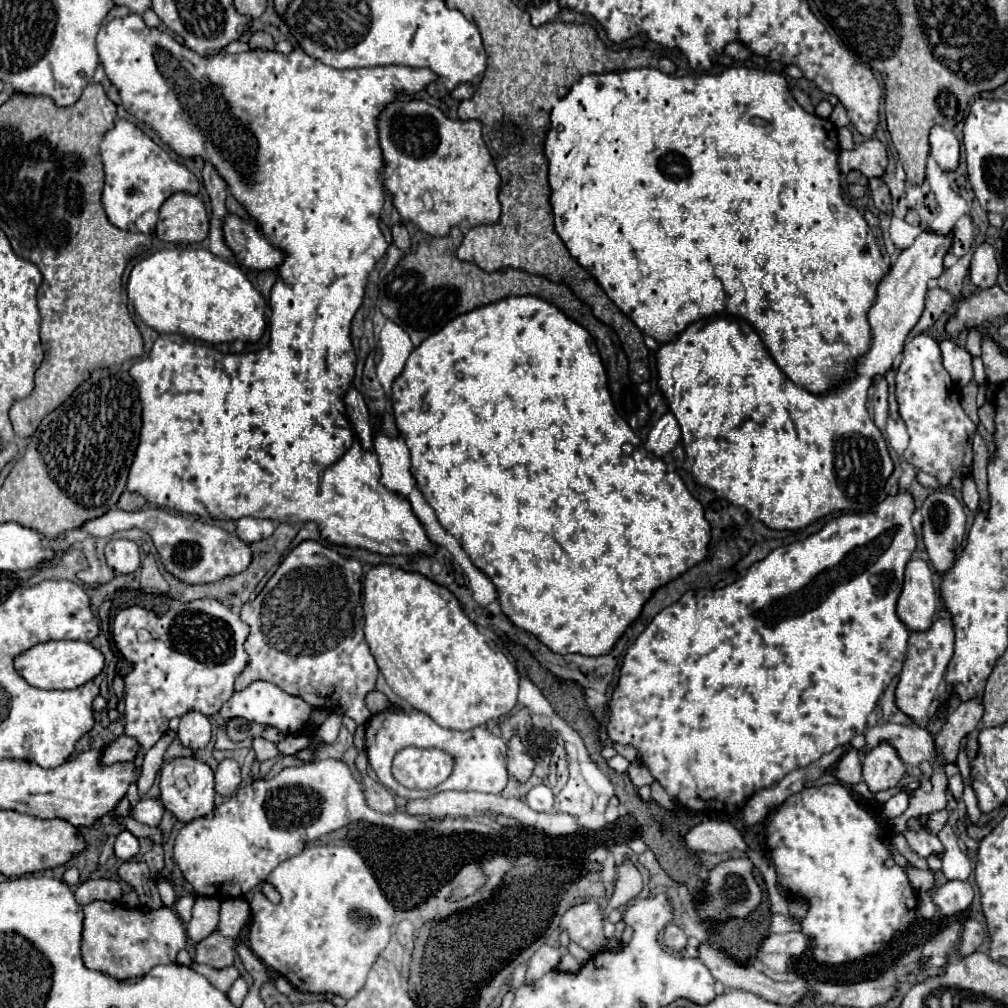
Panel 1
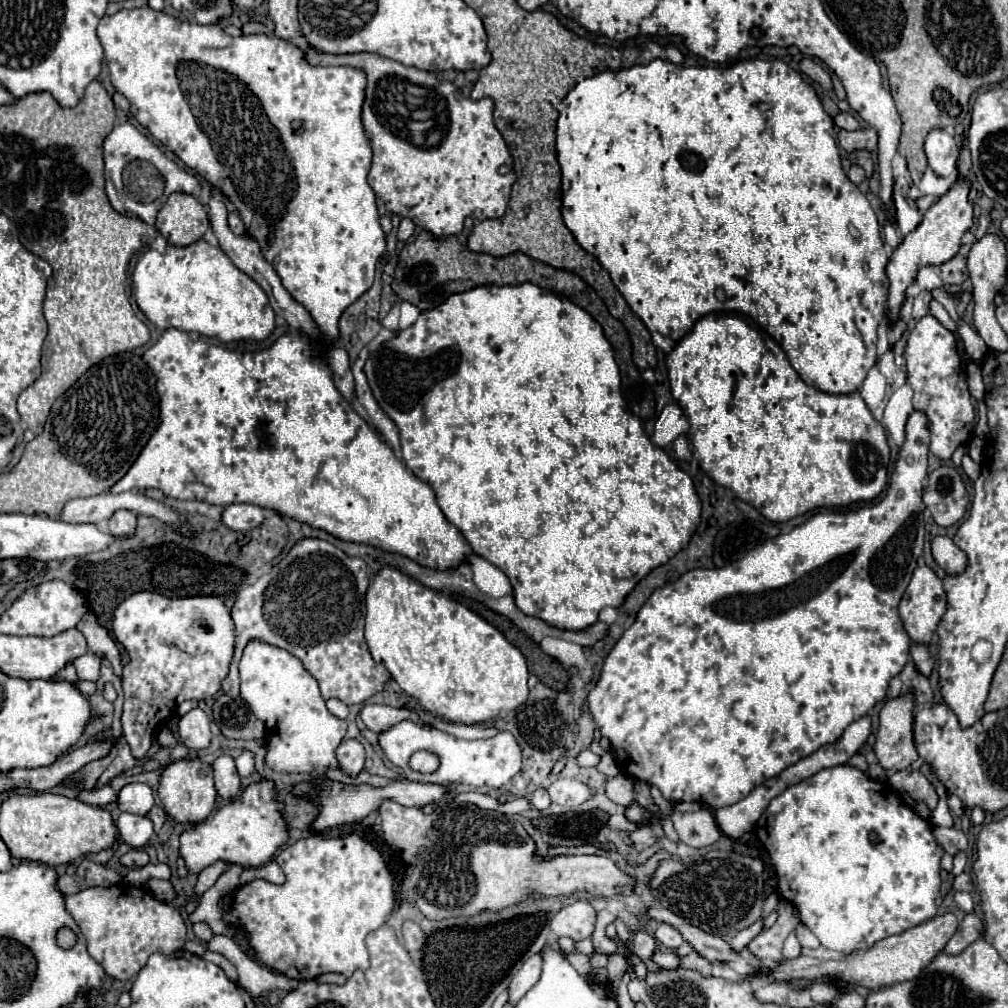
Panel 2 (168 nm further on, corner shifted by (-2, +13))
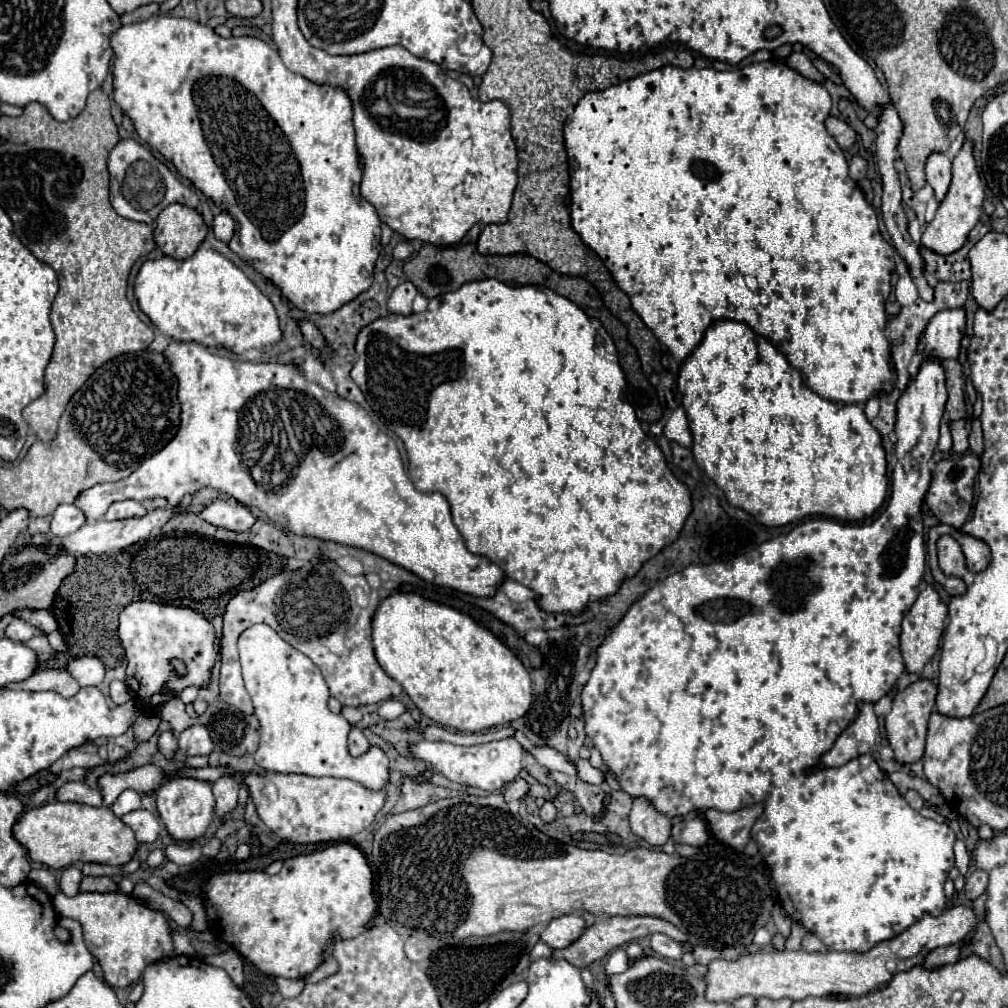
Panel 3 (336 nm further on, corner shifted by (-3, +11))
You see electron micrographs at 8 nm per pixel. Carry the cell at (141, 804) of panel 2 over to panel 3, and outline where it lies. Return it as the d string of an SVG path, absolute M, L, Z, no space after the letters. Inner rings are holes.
M125 789L119 797L117 797L117 801L113 803L113 813L117 815L117 817L123 817L123 815L127 815L127 813L131 813L131 811L137 811L137 809L141 809L141 793L137 793L137 791L133 791L133 789Z

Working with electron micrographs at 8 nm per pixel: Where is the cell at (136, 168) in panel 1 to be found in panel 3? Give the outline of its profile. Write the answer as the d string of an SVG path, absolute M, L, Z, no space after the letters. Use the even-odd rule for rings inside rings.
M121 139L109 153L107 159L111 175L111 205L117 215L141 223L155 223L157 215L171 203L183 203L187 207L197 207L199 197L189 185L179 181L171 169L159 161L145 145L135 139Z

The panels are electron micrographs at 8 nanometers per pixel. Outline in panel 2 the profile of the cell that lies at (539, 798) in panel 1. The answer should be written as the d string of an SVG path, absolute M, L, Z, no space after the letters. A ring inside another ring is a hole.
M538 789L538 791L534 791L534 795L532 795L532 803L534 803L534 807L540 809L540 811L548 809L548 807L550 807L548 791L546 791L546 789Z

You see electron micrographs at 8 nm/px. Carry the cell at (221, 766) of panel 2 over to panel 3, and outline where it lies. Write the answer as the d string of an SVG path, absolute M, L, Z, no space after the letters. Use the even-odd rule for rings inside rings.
M225 773L221 775L215 783L213 783L213 795L215 795L215 801L217 801L217 807L215 807L215 813L219 817L225 817L227 813L231 813L237 805L237 791L239 791L239 781Z

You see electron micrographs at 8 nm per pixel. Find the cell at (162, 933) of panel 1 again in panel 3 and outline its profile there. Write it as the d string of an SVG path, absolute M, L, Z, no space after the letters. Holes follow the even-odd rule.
M121 891L115 893L77 893L67 897L65 893L57 893L53 897L53 907L59 915L71 917L81 923L85 945L91 955L99 961L103 969L103 977L111 987L127 987L137 981L143 969L149 963L155 963L163 957L171 957L173 949L173 929L165 913L149 909L139 899L125 895Z

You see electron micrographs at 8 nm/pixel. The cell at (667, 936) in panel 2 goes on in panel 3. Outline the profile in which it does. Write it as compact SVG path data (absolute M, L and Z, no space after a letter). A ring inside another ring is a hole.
M653 933L651 935L651 949L657 955L661 955L665 959L675 959L675 961L679 961L681 955L683 955L683 947L663 933Z

